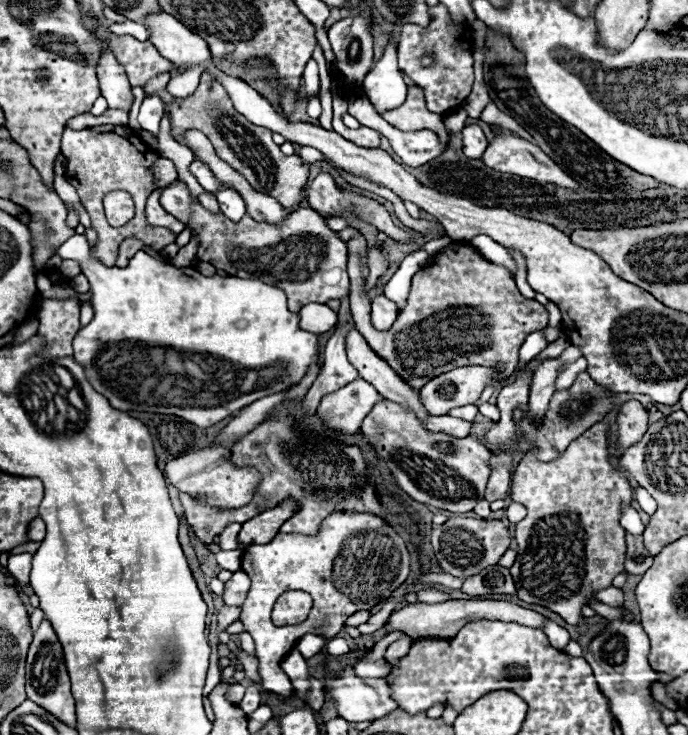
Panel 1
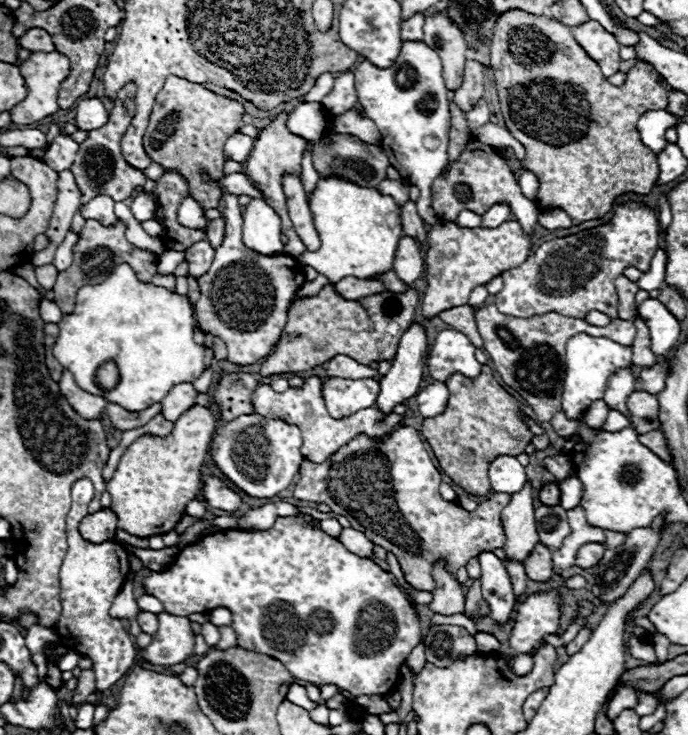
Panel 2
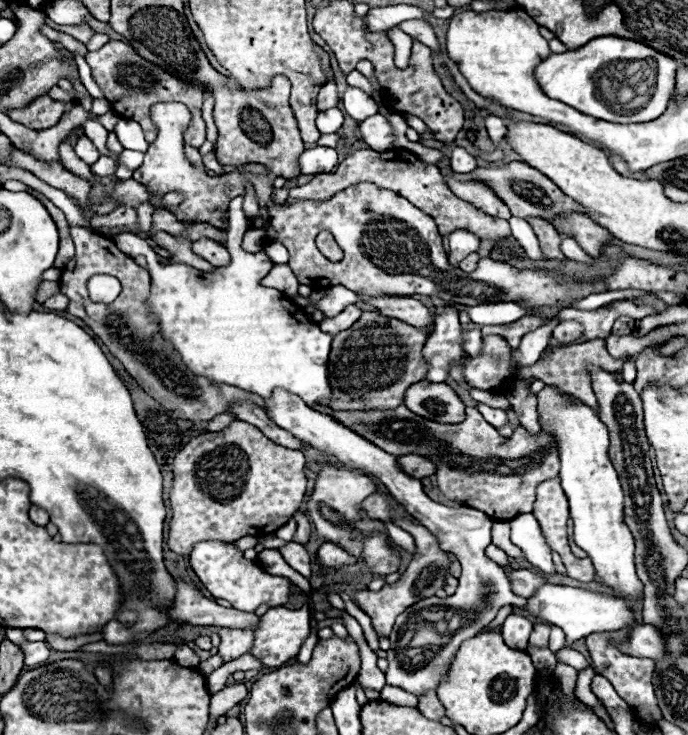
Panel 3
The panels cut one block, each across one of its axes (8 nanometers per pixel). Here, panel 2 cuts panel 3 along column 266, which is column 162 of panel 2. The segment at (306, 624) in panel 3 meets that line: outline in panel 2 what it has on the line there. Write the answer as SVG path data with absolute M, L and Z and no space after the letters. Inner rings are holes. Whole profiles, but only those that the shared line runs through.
M160 612L156 616L158 632L152 636L150 646L140 650L140 656L156 666L172 666L188 660L188 656L194 654L194 634L190 620L168 612Z

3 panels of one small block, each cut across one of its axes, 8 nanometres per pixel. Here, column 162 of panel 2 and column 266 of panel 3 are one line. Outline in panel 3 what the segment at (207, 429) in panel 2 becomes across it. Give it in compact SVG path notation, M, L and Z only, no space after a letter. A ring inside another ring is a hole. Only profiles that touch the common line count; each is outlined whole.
M234 420L220 432L204 432L192 438L174 456L172 472L168 548L182 556L190 554L192 546L202 540L234 542L248 534L276 532L294 516L306 492L304 454L274 444L242 420Z

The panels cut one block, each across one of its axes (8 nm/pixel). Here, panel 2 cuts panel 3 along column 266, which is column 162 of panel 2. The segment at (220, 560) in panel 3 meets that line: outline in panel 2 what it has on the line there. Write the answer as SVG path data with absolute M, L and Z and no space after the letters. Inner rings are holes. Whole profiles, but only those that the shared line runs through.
M278 518L272 528L260 530L260 532L254 532L254 530L222 530L222 532L216 532L216 534L200 536L194 544L188 544L184 550L180 550L178 556L174 558L174 562L164 572L150 572L144 578L142 584L144 584L144 588L150 596L158 598L164 604L164 608L170 614L176 614L176 616L190 616L194 612L208 614L214 608L228 608L234 616L232 628L236 632L236 640L238 640L240 648L252 650L252 652L258 652L258 654L268 654L268 656L280 660L296 680L306 680L306 682L316 684L316 686L334 684L336 688L348 690L352 694L352 698L358 698L358 696L386 696L392 690L396 690L398 688L398 678L400 678L400 666L404 664L410 650L414 646L418 646L418 642L422 640L422 630L420 630L418 616L414 614L408 596L394 584L392 574L382 570L380 566L376 566L370 558L362 558L362 556L346 550L338 542L338 538L328 536L320 526L310 526L304 518ZM268 608L276 610L276 614L280 614L280 616L264 616Z

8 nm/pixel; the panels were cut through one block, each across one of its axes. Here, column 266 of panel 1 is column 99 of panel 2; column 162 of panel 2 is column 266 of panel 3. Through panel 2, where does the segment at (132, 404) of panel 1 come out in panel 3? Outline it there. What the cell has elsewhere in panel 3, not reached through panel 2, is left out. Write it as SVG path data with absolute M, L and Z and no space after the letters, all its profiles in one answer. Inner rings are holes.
M242 196L230 202L228 214L230 230L226 248L230 250L230 264L212 274L178 262L162 266L160 256L148 243L131 233L119 234L113 240L128 256L144 255L148 260L152 280L148 304L158 318L162 334L178 348L192 372L262 398L268 398L274 388L286 388L306 404L318 404L320 398L330 396L326 362L332 336L322 332L282 292L260 286L260 280L272 270L274 262L266 252L248 254L240 246L248 230Z

